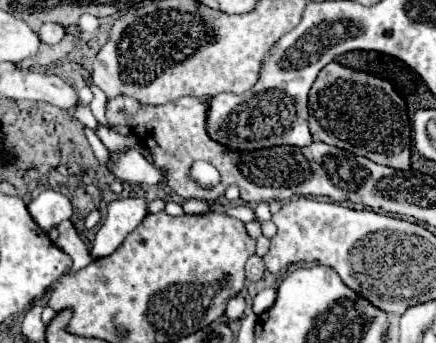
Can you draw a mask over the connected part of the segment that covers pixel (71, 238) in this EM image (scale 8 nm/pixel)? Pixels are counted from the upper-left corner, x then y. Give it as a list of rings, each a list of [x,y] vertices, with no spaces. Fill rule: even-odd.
[[[64,220],[58,224],[58,238],[54,244],[58,248],[62,248],[72,258],[72,262],[74,262],[72,272],[78,272],[80,268],[84,268],[92,262],[92,256],[90,256],[86,242],[80,238],[80,234],[76,232],[76,228],[72,226],[70,220]]]

